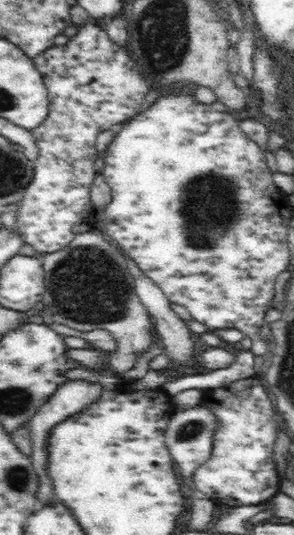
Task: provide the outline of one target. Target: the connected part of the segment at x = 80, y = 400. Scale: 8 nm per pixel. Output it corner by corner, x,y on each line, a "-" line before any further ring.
72,378
71,381
67,382
65,386
59,386
55,390
55,394
45,401
40,409
36,412
35,416
29,419
29,424
31,424
31,433
33,433
33,456
31,456
31,465
35,467
37,475
39,475
40,480
40,490
38,491
38,498
41,500
41,504
50,501
51,499
56,499
53,493
53,485
51,485
51,480
46,473
46,464
48,461
47,449
46,449
46,438
49,429
65,420
67,416
71,416
83,410
90,402
93,402
103,390
103,384
101,382
92,382
83,378

